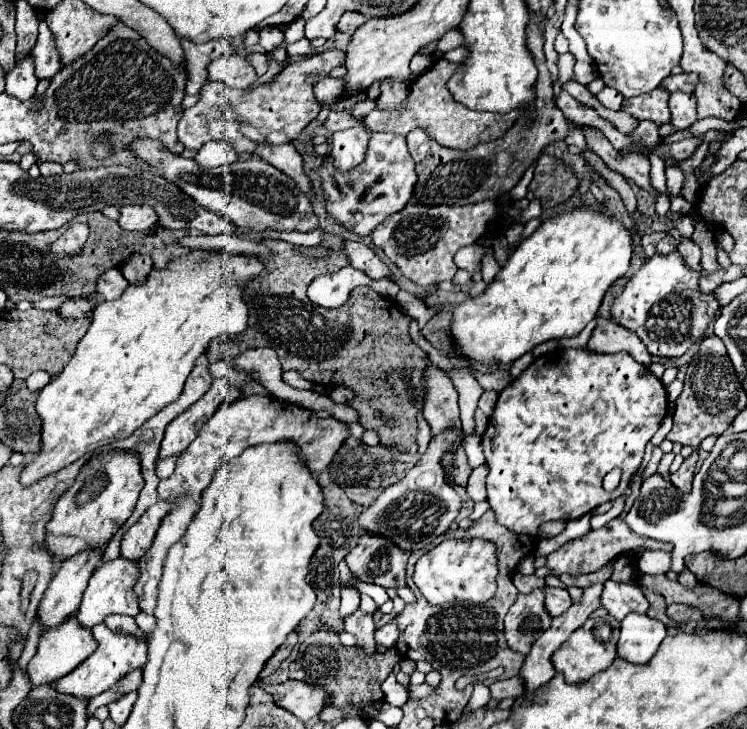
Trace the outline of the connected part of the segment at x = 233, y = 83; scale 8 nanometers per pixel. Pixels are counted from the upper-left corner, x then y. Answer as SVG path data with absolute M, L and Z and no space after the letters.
M230 55L220 57L208 65L208 75L212 81L222 81L232 89L250 89L256 81L256 71L250 67L246 57Z

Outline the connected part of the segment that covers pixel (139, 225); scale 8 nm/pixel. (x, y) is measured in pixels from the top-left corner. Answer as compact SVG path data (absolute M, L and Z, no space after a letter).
M148 205L122 207L118 217L118 225L124 231L144 231L144 229L150 229L156 221L158 221L156 211L152 211L152 207Z

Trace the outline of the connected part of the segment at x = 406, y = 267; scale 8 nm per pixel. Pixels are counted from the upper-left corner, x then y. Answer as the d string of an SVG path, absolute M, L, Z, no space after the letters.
M488 201L488 203L476 203L476 205L468 205L468 207L420 207L420 205L408 205L402 211L398 211L396 215L390 215L388 219L384 219L384 223L380 223L380 227L376 227L376 231L372 233L372 241L376 247L380 247L384 251L384 255L400 269L400 273L418 283L420 287L430 287L434 283L442 283L442 281L452 281L452 277L456 275L458 267L454 265L454 253L464 247L464 245L472 245L478 241L478 237L482 237L484 233L490 233L490 229L496 229L496 203Z

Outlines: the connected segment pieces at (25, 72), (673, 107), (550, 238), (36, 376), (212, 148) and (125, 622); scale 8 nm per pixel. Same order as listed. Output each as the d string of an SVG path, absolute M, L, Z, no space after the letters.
M32 57L16 63L16 67L6 75L6 93L20 101L32 99L36 85L38 81L32 75Z
M674 91L670 95L670 113L672 113L672 125L676 129L688 129L696 121L696 97L694 97L694 93Z
M574 209L572 213L562 213L542 223L528 239L524 239L514 249L514 253L502 265L494 281L488 283L482 295L468 297L452 311L448 335L452 339L454 353L470 361L470 367L492 363L506 365L544 341L576 337L596 317L600 301L608 287L628 271L630 257L630 233L622 227L622 223L602 213Z
M38 371L38 373L32 373L32 375L26 379L26 385L30 387L30 391L40 391L48 381L50 381L50 375L44 373L44 371Z
M212 141L212 143L206 143L198 151L198 155L194 159L204 169L216 169L216 167L232 165L234 161L238 161L238 157L240 157L240 153L230 143L226 143L226 141Z
M108 615L108 619L104 619L104 625L110 631L128 635L128 637L136 637L136 639L146 639L146 633L136 625L134 617L124 617L124 615Z

